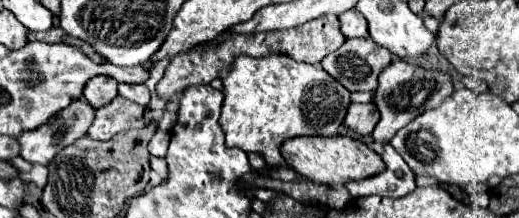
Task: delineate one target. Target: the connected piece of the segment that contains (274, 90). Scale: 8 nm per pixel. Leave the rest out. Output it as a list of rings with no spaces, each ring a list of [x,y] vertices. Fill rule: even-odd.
[[[271,54],[265,58],[251,58],[239,56],[233,62],[233,68],[223,78],[223,110],[221,110],[221,128],[225,132],[227,144],[241,148],[243,152],[261,154],[267,166],[281,168],[287,166],[279,148],[287,138],[295,136],[335,136],[337,128],[341,126],[347,108],[349,108],[349,90],[345,90],[335,78],[331,78],[323,68],[295,62],[283,54]]]

